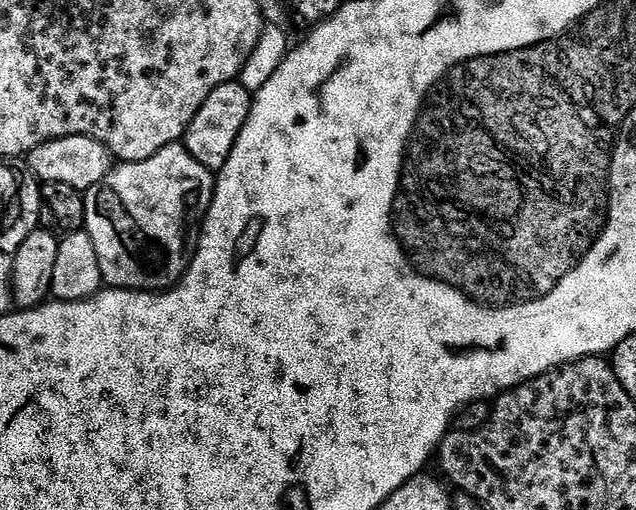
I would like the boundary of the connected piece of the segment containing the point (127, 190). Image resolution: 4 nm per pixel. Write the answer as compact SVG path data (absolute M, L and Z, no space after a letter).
M178 142L159 150L146 160L135 160L114 167L107 179L84 193L84 232L95 242L102 281L110 288L126 288L132 292L164 292L177 287L197 252L201 225L213 201L214 173L201 165Z

